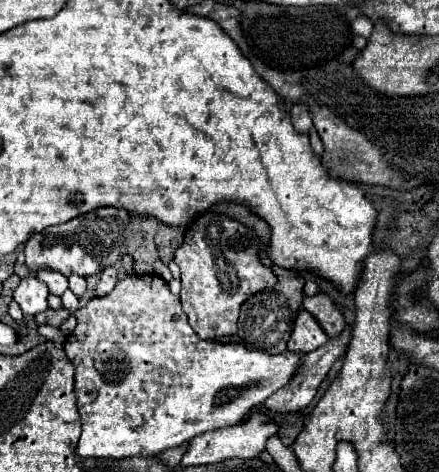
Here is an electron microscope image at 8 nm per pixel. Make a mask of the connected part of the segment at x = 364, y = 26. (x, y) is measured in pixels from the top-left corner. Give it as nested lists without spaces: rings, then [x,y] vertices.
[[[360,16],[360,18],[356,18],[356,20],[352,22],[352,30],[354,30],[354,34],[364,36],[364,38],[368,40],[370,34],[372,34],[372,22],[370,22],[366,16]]]

